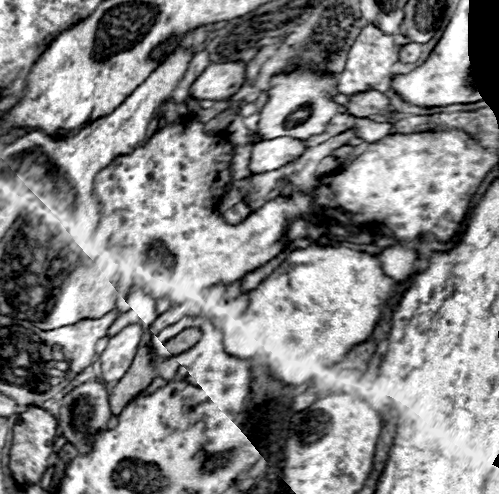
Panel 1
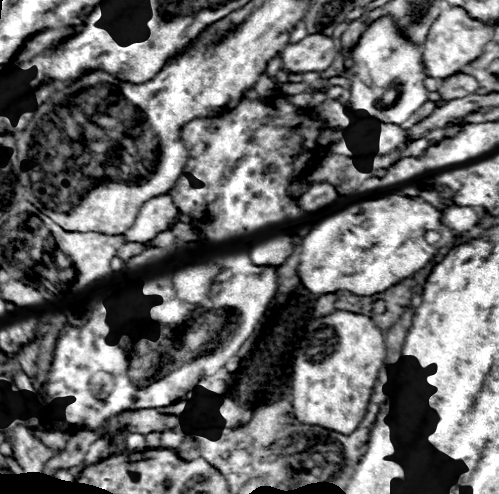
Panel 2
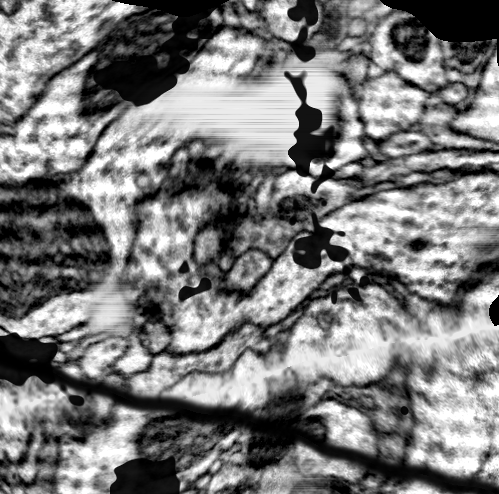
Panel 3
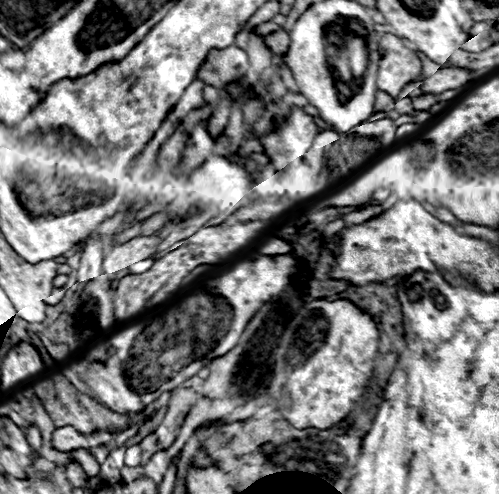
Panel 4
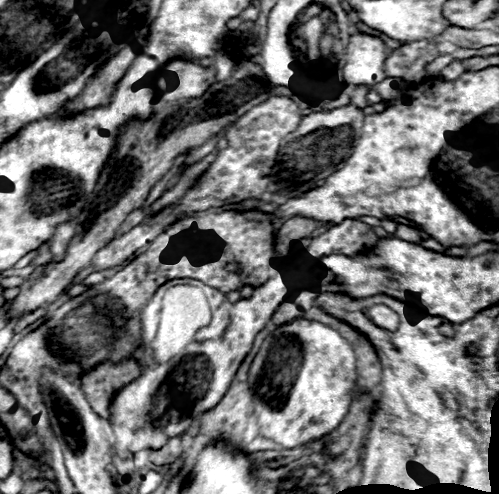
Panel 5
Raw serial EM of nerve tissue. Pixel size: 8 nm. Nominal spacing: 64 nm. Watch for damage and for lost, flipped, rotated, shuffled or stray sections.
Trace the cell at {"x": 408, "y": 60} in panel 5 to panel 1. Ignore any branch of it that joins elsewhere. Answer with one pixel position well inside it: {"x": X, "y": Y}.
{"x": 362, "y": 105}

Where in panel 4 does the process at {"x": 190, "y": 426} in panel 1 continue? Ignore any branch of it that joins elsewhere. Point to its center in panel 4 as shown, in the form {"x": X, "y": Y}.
{"x": 155, "y": 348}

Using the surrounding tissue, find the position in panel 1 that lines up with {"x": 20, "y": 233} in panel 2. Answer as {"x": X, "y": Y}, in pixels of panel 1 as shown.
{"x": 2, "y": 339}

